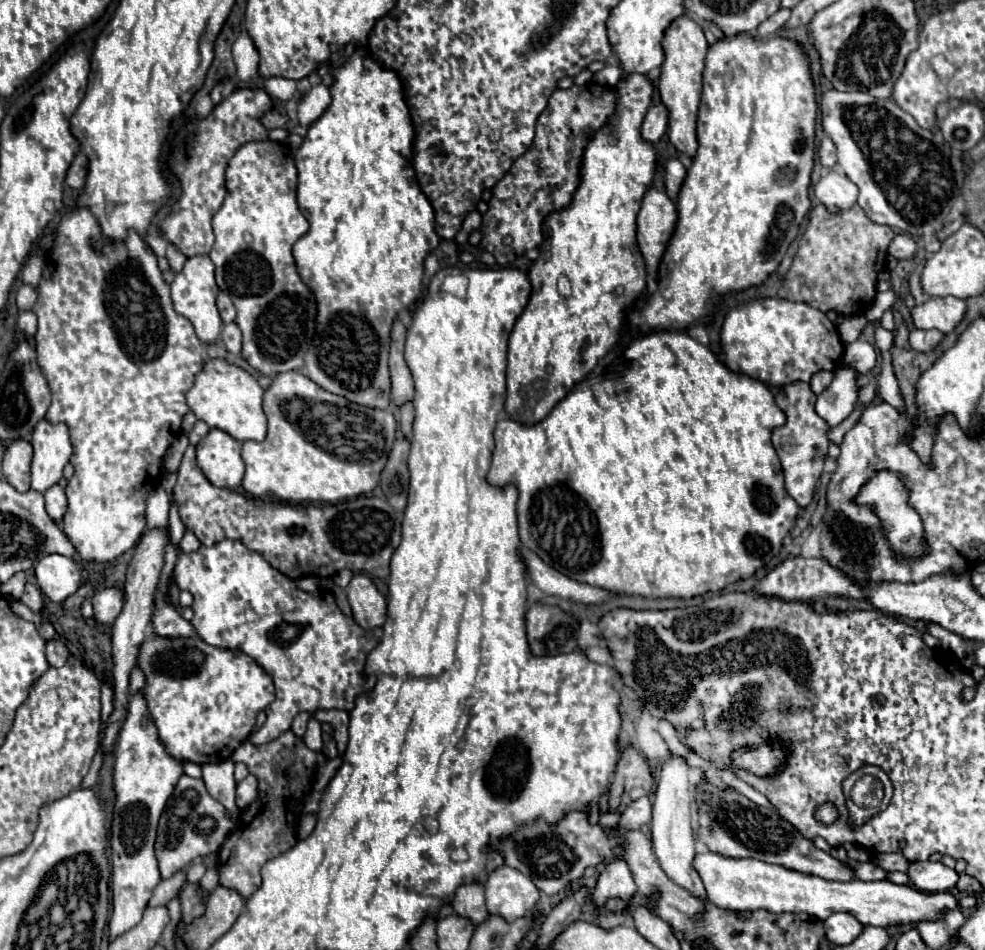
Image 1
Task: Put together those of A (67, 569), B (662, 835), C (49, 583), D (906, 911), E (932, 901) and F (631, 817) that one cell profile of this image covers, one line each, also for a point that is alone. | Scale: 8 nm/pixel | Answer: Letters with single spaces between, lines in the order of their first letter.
A C
B
D E
F

